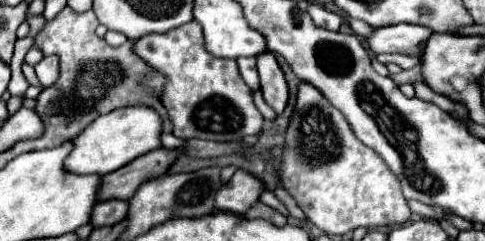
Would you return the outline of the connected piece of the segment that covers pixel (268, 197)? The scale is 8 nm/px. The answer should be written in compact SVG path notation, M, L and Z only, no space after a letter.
M265 190L263 194L261 194L261 202L263 204L267 204L267 206L271 206L271 208L275 208L277 212L281 212L283 216L289 216L289 212L287 212L287 208L277 200L277 196L273 194L273 192L269 192L269 190Z

